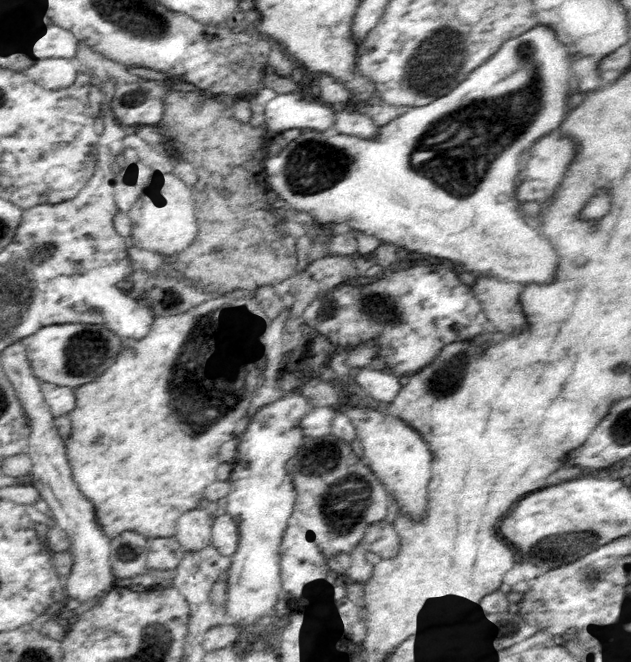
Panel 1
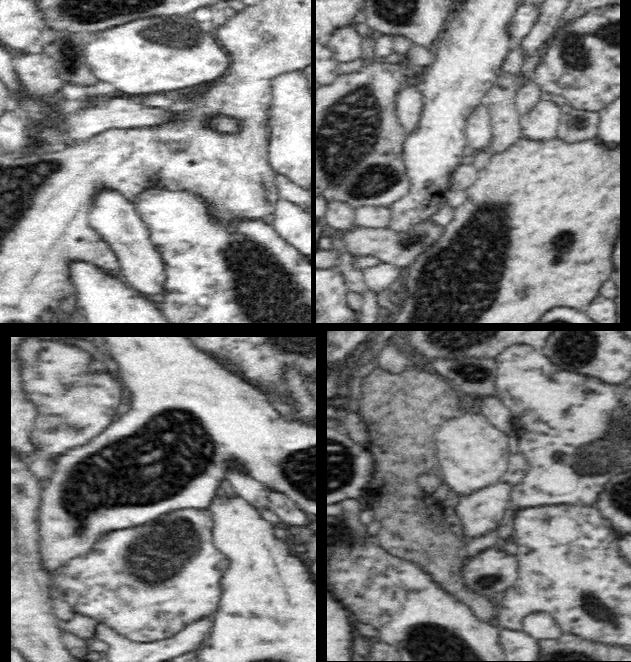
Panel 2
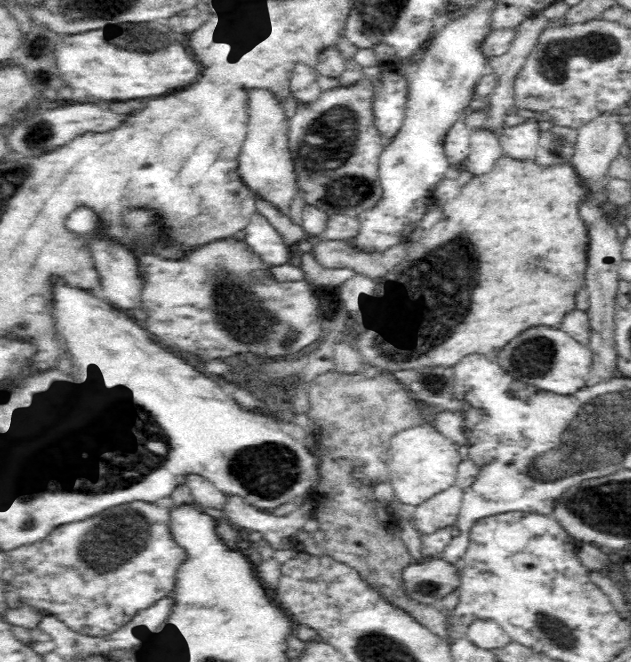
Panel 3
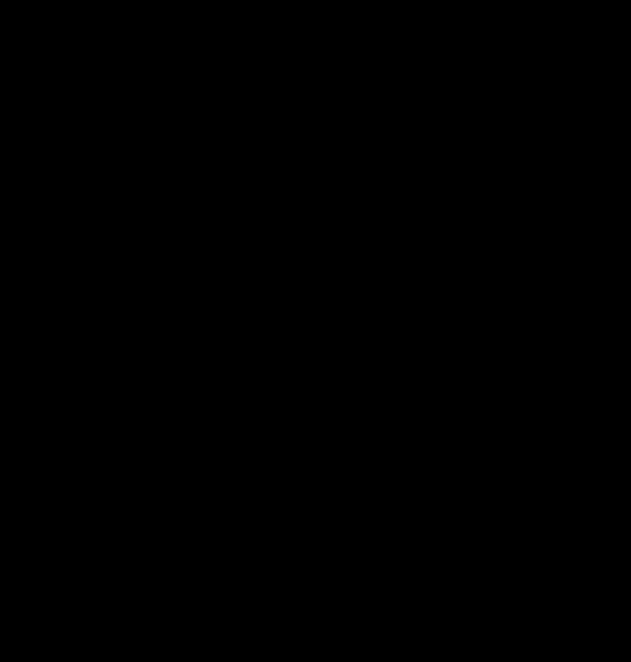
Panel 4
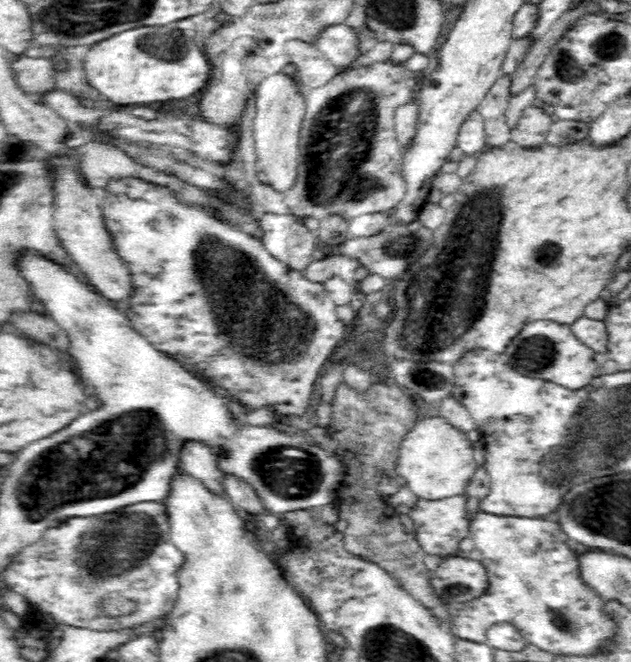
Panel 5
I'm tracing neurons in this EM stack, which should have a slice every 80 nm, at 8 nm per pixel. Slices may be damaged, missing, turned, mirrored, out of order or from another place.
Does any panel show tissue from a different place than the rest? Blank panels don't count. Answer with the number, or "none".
none

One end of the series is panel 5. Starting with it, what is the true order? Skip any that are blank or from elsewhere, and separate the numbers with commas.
5, 2, 3, 1

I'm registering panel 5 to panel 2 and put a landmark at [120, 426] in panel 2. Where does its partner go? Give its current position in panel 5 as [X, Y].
[77, 422]

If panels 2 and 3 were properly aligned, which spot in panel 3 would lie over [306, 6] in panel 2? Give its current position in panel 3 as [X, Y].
[287, 17]

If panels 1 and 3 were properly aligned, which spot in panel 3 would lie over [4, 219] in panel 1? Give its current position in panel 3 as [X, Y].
[571, 509]

